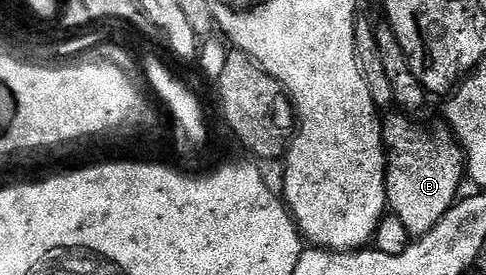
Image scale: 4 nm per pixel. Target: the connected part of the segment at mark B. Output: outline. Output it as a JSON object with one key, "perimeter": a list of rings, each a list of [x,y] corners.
{"perimeter":[[[394,112],[394,115],[390,119],[385,119],[382,122],[382,144],[386,148],[386,205],[389,213],[395,214],[398,219],[404,223],[404,228],[408,228],[411,239],[417,240],[423,238],[428,232],[432,232],[432,228],[436,228],[440,224],[440,220],[455,202],[459,201],[460,193],[458,189],[462,186],[462,178],[467,177],[466,173],[466,155],[462,153],[462,147],[458,145],[457,138],[454,137],[453,133],[449,129],[441,128],[442,130],[429,130],[426,126],[421,126],[418,120],[415,120],[411,115],[405,112]]]}

